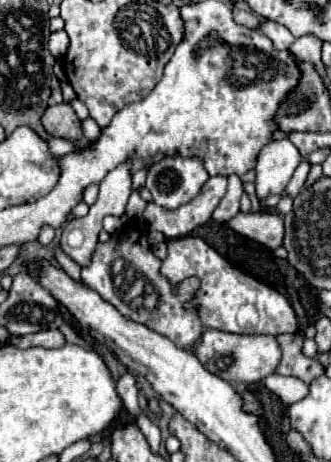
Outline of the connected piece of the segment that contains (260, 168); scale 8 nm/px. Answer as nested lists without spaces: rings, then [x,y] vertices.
[[[287,138],[265,144],[255,164],[257,196],[265,198],[271,194],[281,194],[301,162],[303,156]]]

